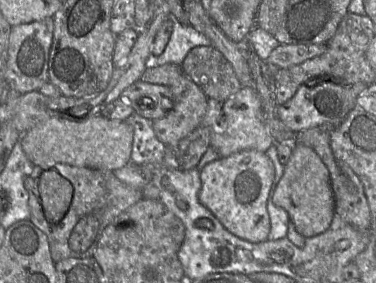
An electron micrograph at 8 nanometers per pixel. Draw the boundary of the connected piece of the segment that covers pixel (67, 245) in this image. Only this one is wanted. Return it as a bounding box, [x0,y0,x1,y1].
[23,164,143,263]

